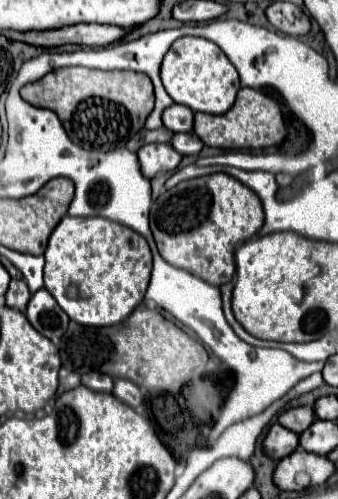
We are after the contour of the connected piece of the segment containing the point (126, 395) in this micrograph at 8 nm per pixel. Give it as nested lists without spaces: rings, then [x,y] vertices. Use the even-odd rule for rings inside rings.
[[[123,378],[115,380],[113,394],[115,394],[121,402],[129,404],[131,408],[137,408],[137,406],[143,404],[143,394],[141,394],[139,386],[135,386],[131,380],[123,380]]]

